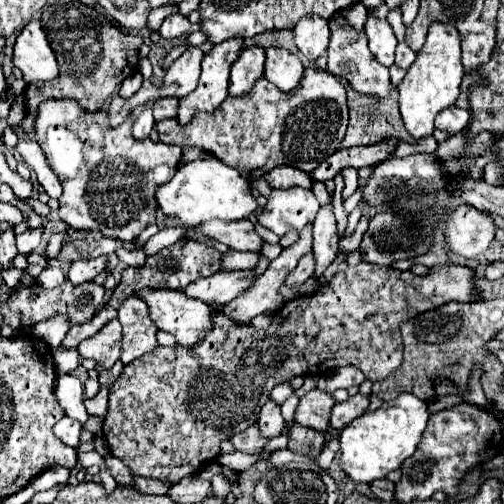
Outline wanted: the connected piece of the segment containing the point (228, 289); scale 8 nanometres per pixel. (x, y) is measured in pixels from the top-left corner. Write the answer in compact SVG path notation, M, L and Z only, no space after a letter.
M250 270L219 271L210 277L202 277L198 281L188 283L180 291L186 297L200 299L210 307L222 307L234 297L238 297L238 293L242 293L242 289L250 285L250 281L254 281Z

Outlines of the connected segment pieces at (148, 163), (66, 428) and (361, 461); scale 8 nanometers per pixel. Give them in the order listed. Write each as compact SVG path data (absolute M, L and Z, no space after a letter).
M46 99L38 105L36 113L36 125L34 125L34 139L40 143L48 167L58 175L62 183L62 197L58 215L64 223L68 223L72 229L86 229L86 231L100 231L106 237L112 239L124 239L132 241L136 239L146 225L156 223L156 191L158 185L164 185L174 177L178 171L176 165L180 161L180 147L168 145L162 141L146 139L134 139L132 135L134 119L128 117L122 125L112 127L108 123L108 111L86 111L80 107L74 99Z
M66 415L54 425L54 435L58 435L58 439L70 447L78 447L80 431L82 431L82 425Z
M402 393L390 401L386 409L382 405L372 413L364 413L340 433L340 467L356 483L372 483L374 479L382 479L390 471L400 469L422 441L428 415L428 405L414 393Z

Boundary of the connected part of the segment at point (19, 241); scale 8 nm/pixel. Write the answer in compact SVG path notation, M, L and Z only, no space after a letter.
M28 229L28 231L20 233L20 235L16 235L16 247L18 247L18 251L24 253L24 255L32 253L38 247L40 237L42 237L42 229Z

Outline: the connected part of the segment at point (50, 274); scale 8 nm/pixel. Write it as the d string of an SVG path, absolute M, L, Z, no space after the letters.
M48 267L48 269L44 269L44 271L40 273L40 277L38 277L38 283L44 285L46 289L58 287L58 285L62 285L64 281L66 281L66 275L64 275L64 271L62 271L60 267Z

